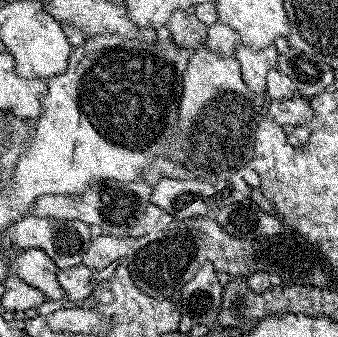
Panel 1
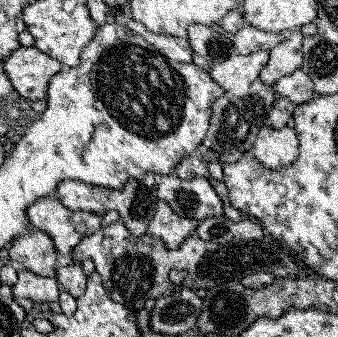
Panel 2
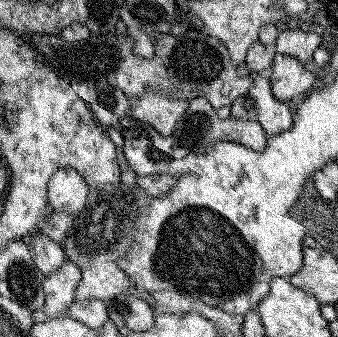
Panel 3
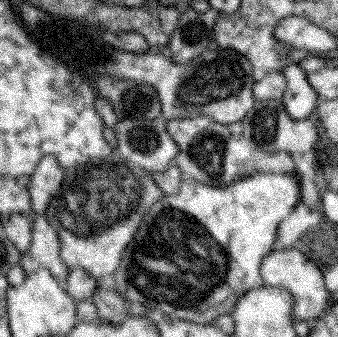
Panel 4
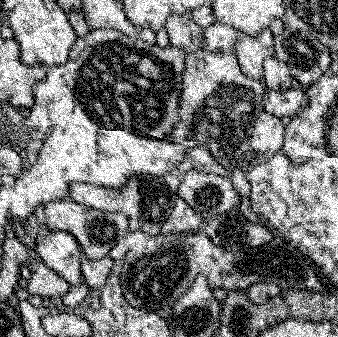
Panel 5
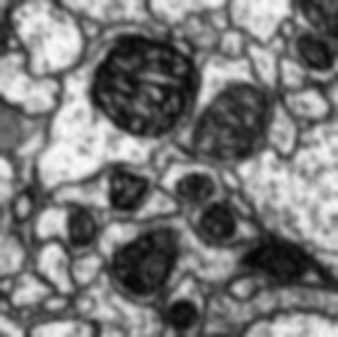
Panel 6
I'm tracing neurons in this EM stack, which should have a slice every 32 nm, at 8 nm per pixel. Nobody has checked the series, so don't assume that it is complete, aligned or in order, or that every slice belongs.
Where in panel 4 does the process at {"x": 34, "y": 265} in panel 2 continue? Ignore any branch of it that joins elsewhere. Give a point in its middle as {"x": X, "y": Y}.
{"x": 299, "y": 99}

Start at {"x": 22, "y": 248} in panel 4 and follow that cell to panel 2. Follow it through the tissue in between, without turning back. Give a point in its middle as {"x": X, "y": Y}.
{"x": 296, "y": 84}

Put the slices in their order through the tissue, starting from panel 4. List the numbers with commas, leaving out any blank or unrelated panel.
4, 6, 1, 5, 3, 2

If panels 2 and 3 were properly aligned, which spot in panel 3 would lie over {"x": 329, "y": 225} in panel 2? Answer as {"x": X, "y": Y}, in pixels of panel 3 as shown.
{"x": 35, "y": 101}

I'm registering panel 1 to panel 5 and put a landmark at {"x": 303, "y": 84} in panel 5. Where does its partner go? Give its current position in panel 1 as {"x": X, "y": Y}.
{"x": 305, "y": 98}

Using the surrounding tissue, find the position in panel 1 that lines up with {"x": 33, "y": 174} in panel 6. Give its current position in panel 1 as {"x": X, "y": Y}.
{"x": 13, "y": 183}

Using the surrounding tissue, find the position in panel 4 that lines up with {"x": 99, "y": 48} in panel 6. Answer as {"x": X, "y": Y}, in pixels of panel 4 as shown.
{"x": 219, "y": 301}

